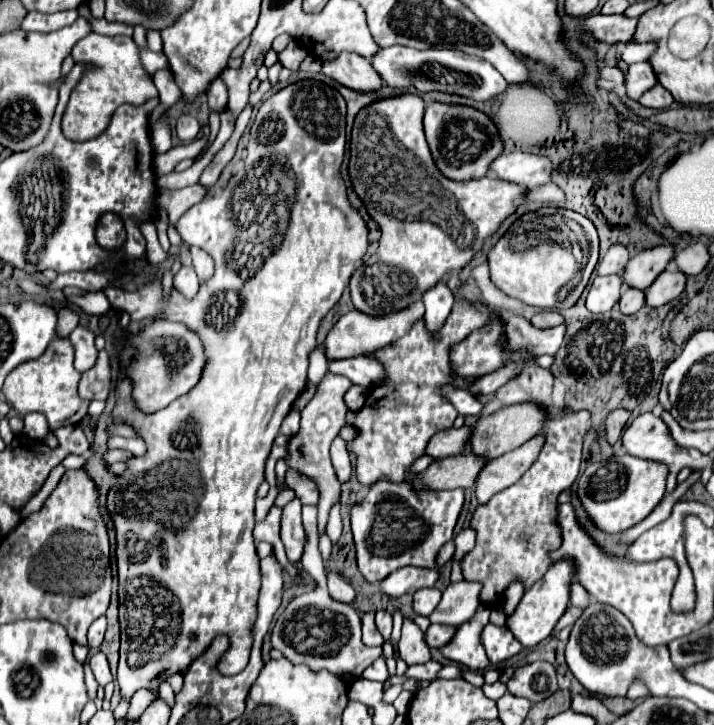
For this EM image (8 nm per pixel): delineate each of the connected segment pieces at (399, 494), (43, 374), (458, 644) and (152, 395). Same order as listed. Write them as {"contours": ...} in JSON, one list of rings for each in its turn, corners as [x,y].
{"contours":[[[[408,474],[402,482],[392,482],[390,478],[380,478],[372,486],[368,486],[366,496],[352,506],[350,518],[352,518],[352,534],[356,544],[356,560],[358,570],[368,582],[380,582],[388,574],[392,574],[398,568],[404,566],[416,566],[416,568],[436,568],[436,556],[440,548],[452,540],[454,526],[460,516],[460,510],[464,506],[464,490],[432,490],[432,488],[414,488],[416,474]]],[[[62,308],[58,312],[58,326],[56,326],[56,336],[46,352],[36,358],[20,364],[12,374],[8,374],[8,382],[4,382],[4,396],[6,402],[20,414],[26,416],[30,412],[40,412],[46,416],[50,430],[68,426],[68,424],[78,424],[82,416],[86,414],[86,402],[78,396],[78,382],[80,382],[80,372],[74,368],[74,346],[66,338],[74,328],[78,326],[78,314],[72,308]]],[[[480,604],[476,614],[468,622],[464,622],[456,628],[456,634],[452,636],[452,640],[448,644],[444,644],[440,648],[440,652],[448,660],[458,662],[470,670],[486,670],[490,666],[490,662],[484,654],[484,646],[480,642],[480,632],[488,624],[488,616],[490,616],[490,608],[486,604]]],[[[152,322],[138,336],[132,338],[138,348],[138,356],[128,368],[128,376],[134,382],[136,406],[144,412],[156,412],[166,408],[172,400],[188,394],[202,378],[208,364],[204,344],[196,332],[176,322]]]]}

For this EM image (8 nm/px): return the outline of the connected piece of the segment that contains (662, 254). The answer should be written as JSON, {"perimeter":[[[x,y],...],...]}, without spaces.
{"perimeter":[[[660,244],[652,250],[638,252],[628,260],[624,282],[634,288],[646,290],[658,278],[658,274],[662,274],[666,266],[674,260],[674,254],[676,250],[672,244]]]}

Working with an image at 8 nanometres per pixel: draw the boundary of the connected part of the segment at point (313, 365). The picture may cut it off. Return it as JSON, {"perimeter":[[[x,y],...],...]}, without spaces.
{"perimeter":[[[316,346],[312,352],[310,352],[310,368],[308,368],[308,380],[318,384],[320,378],[326,374],[328,370],[328,360],[322,358],[322,346]]]}

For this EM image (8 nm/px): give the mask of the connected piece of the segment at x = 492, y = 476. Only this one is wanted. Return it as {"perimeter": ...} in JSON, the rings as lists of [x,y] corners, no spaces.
{"perimeter":[[[536,434],[528,442],[524,442],[520,448],[494,458],[488,462],[488,466],[480,472],[476,480],[476,496],[480,504],[486,504],[492,496],[498,492],[510,488],[520,480],[520,476],[534,464],[540,450],[544,446],[544,434]]]}

